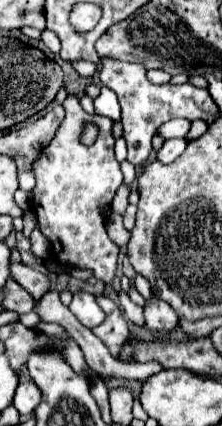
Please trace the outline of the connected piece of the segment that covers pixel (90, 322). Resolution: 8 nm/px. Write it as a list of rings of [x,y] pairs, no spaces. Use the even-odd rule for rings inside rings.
[[[76,292],[68,308],[72,310],[72,314],[74,314],[86,328],[94,328],[94,326],[102,324],[104,318],[106,318],[104,310],[96,304],[94,294],[88,294],[88,292]]]

